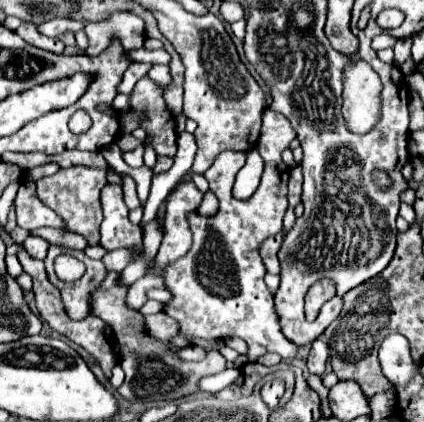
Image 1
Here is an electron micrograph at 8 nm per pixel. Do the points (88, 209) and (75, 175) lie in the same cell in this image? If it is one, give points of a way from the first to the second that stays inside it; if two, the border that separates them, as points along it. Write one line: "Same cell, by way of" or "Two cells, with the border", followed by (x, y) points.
Same cell, by way of (81, 192)

